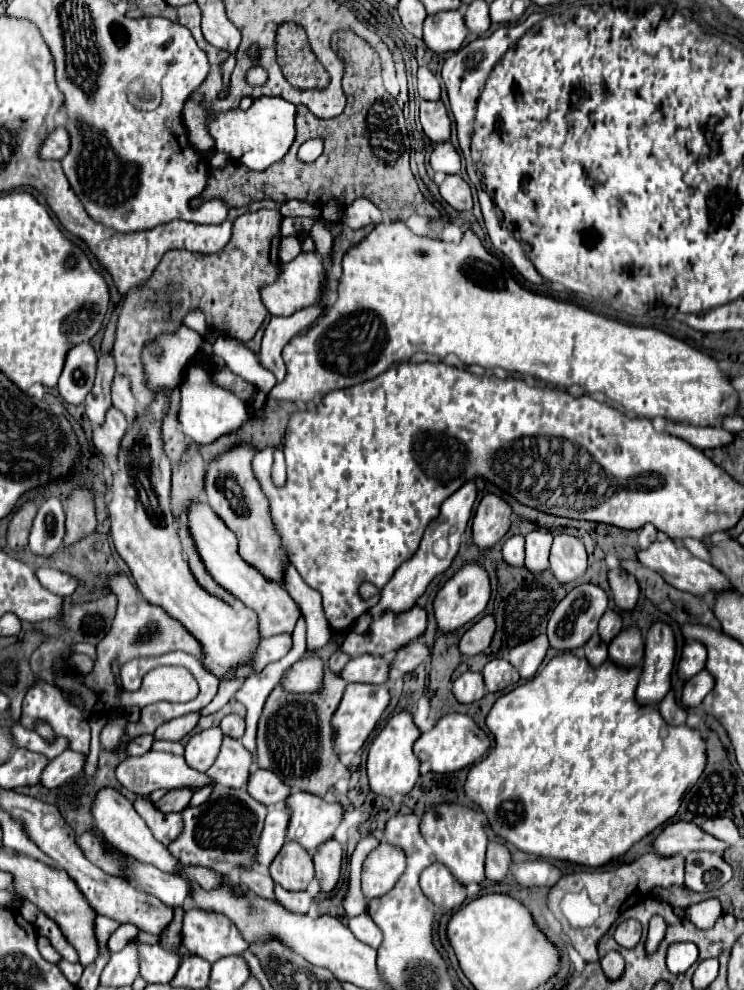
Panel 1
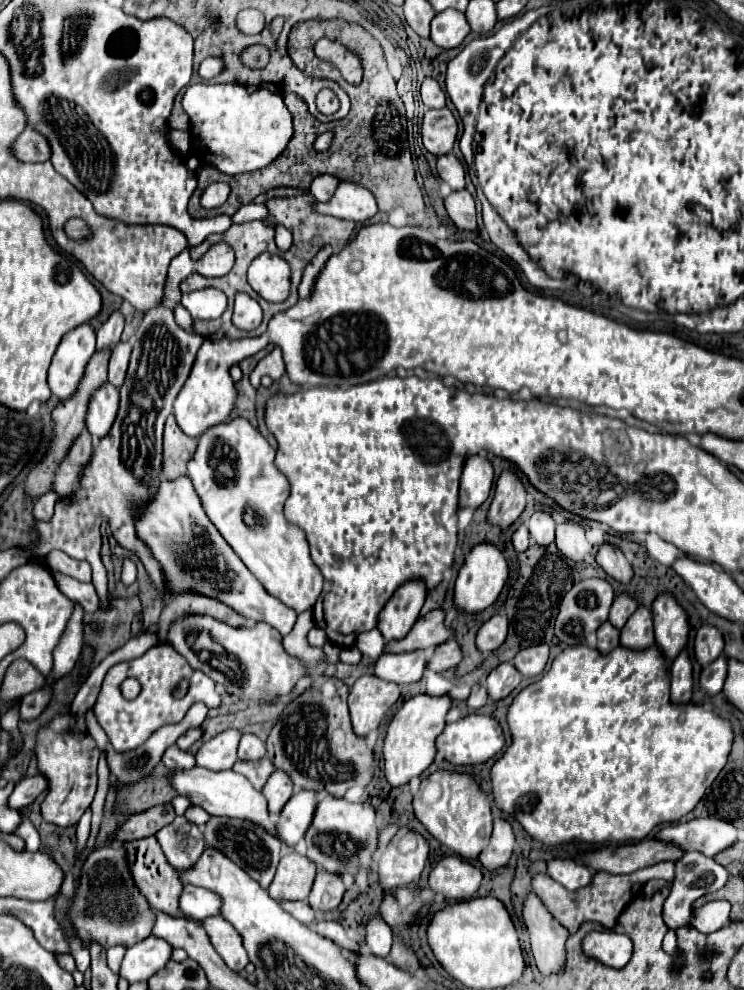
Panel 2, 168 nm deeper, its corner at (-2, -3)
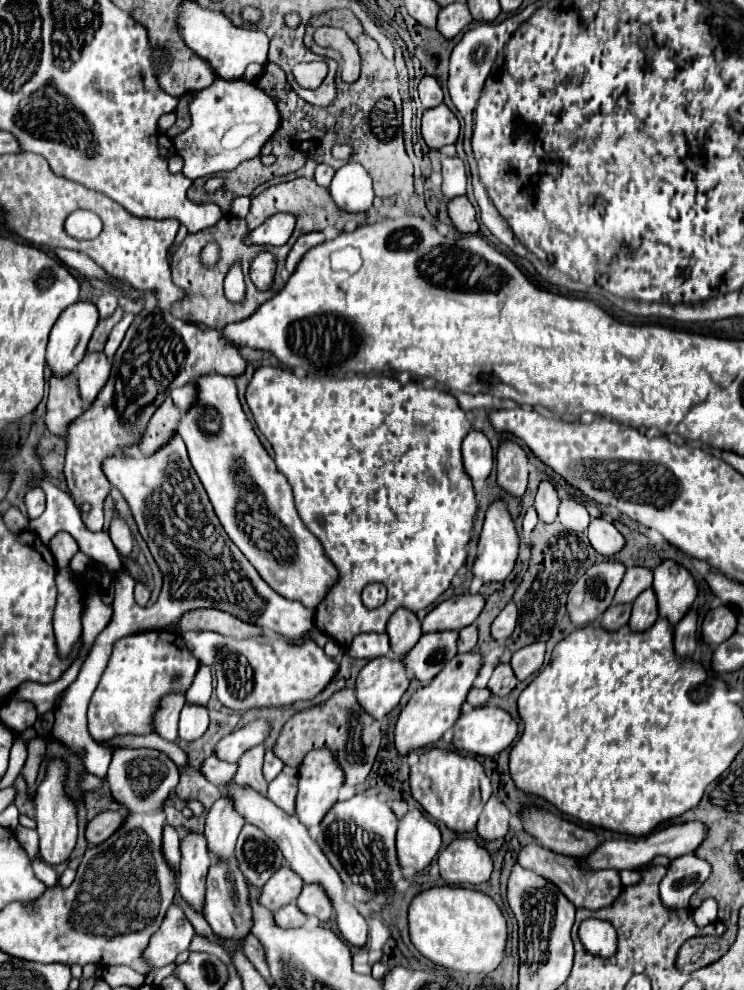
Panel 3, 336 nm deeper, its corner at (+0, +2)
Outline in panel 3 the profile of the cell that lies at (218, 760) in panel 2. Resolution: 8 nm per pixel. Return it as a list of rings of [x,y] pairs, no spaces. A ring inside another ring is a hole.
[[[264,717],[250,721],[248,725],[232,731],[230,735],[226,735],[218,745],[216,745],[216,755],[224,761],[238,761],[240,755],[244,755],[244,751],[248,751],[248,747],[256,747],[260,743],[266,741],[266,737],[272,731],[272,723]]]

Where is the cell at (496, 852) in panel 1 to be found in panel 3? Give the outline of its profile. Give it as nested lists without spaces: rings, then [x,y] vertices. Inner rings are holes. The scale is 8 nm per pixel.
[[[494,795],[488,799],[488,803],[484,805],[480,819],[478,819],[478,835],[484,841],[492,841],[492,839],[500,839],[508,833],[508,819],[510,819],[510,811],[504,807],[502,801],[498,801]]]

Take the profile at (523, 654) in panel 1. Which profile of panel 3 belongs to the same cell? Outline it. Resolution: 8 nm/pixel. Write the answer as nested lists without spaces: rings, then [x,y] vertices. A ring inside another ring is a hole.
[[[532,643],[512,655],[510,663],[512,663],[514,675],[518,677],[518,681],[528,679],[532,673],[536,673],[542,667],[544,651],[546,651],[544,643]]]

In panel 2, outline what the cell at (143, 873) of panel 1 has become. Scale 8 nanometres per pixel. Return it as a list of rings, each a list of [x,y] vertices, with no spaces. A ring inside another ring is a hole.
[[[184,884],[182,896],[178,898],[178,906],[184,916],[190,916],[194,920],[220,914],[220,898],[214,892],[206,888],[196,888],[192,884]]]

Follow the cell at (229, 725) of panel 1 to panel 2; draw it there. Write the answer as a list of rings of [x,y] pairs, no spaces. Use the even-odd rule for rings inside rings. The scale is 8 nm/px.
[[[242,732],[240,744],[238,744],[238,758],[240,760],[258,760],[266,756],[266,746],[256,734]]]

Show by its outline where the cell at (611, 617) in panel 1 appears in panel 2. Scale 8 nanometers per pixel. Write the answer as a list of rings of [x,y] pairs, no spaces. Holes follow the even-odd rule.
[[[620,594],[610,608],[608,622],[614,624],[614,628],[622,628],[626,624],[626,620],[634,614],[636,608],[638,608],[638,604],[636,604],[634,598],[630,598],[628,594]]]

